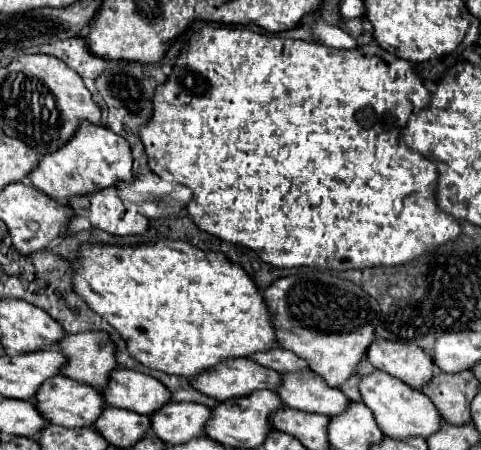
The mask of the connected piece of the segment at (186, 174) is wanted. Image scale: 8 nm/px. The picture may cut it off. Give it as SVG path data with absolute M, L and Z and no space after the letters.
M204 27L192 35L188 49L182 51L182 55L178 57L166 85L156 89L154 119L140 129L140 137L150 159L150 169L166 181L184 185L194 195L188 205L188 215L202 231L216 235L222 241L250 247L260 255L262 261L274 267L318 267L348 271L380 265L404 265L460 235L460 221L438 207L436 165L430 159L424 159L424 155L420 155L418 151L412 151L402 139L408 117L414 111L422 111L428 105L428 99L432 99L432 93L424 87L424 81L416 73L414 65L384 51L376 43L350 51L340 51L320 43L268 37L250 29Z

